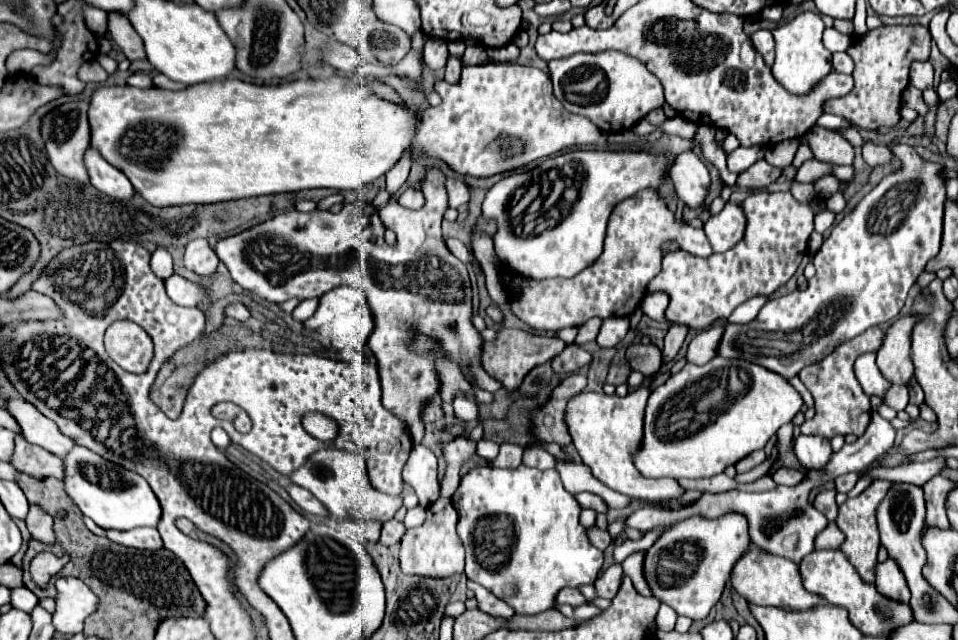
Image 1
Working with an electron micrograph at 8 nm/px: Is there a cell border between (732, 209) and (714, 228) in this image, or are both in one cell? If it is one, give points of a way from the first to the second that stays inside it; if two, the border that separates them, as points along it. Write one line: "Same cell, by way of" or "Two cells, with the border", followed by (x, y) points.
Same cell, by way of (723, 219)

